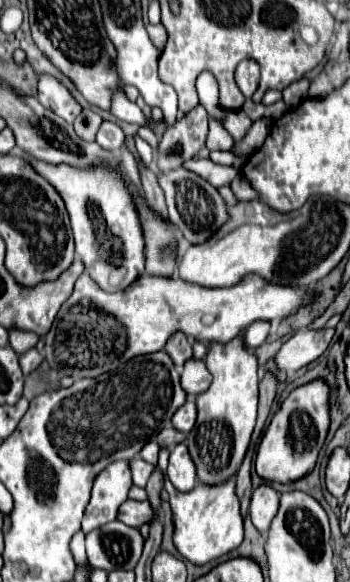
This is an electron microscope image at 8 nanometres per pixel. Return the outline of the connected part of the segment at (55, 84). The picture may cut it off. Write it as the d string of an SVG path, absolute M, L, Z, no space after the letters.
M40 75L38 101L46 105L46 109L52 109L58 117L62 117L68 123L72 123L82 111L82 107L74 101L68 89L50 75Z

